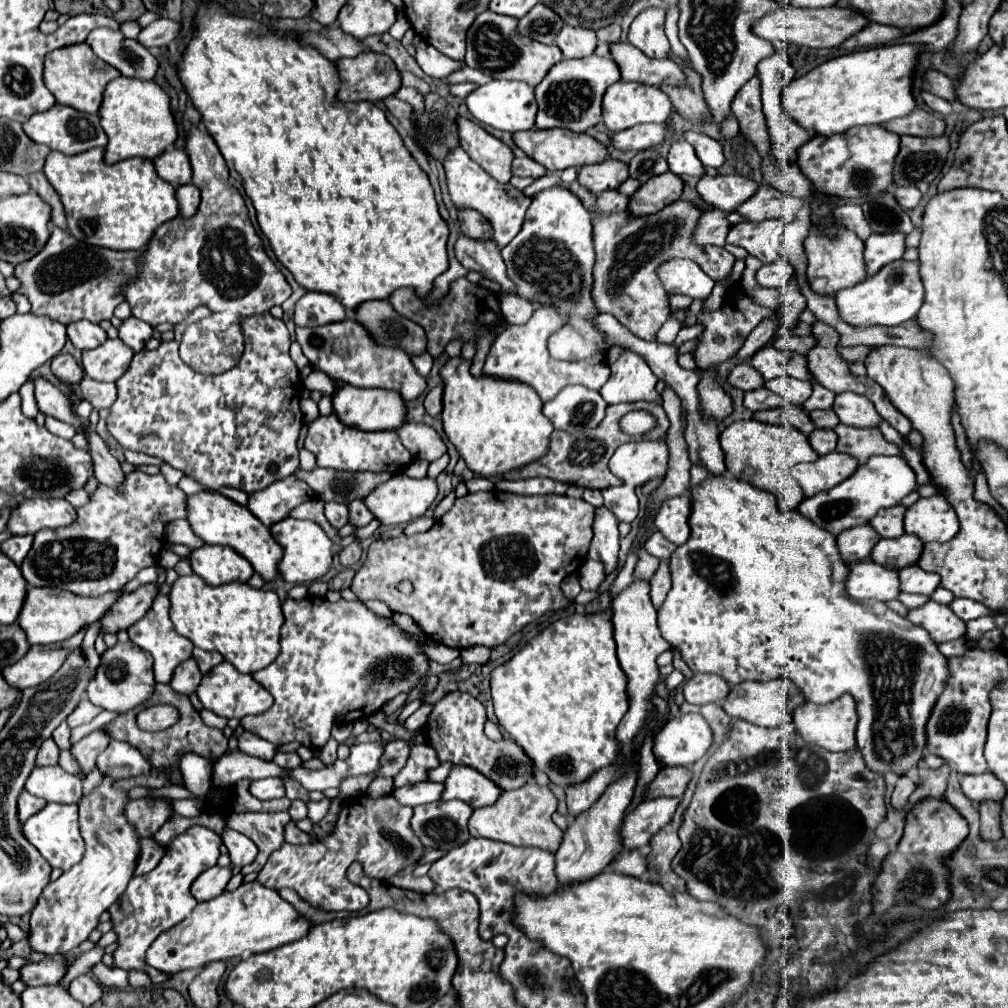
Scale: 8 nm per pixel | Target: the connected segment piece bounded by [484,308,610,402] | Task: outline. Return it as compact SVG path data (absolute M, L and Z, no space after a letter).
M536 308L532 318L522 326L508 324L504 332L490 346L486 366L484 366L484 376L488 374L490 378L496 380L514 380L514 382L528 384L530 388L536 390L542 402L552 400L568 384L582 384L590 390L600 390L610 378L610 368L606 358L592 358L588 362L562 362L550 358L546 350L546 340L548 334L556 330L556 326L560 326L560 314L552 314L552 310L546 308Z

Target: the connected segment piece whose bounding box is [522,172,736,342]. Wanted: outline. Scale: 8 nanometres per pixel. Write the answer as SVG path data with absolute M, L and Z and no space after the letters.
M548 172L546 176L534 180L522 192L532 197L532 194L538 194L552 186L562 186L570 190L592 214L594 250L596 250L596 270L594 270L596 282L592 290L594 302L598 304L600 312L612 312L638 338L646 342L656 342L658 330L670 318L672 312L668 304L668 294L656 272L660 264L672 258L688 258L696 262L714 282L728 282L730 286L736 286L736 282L730 282L730 272L736 258L726 248L696 244L694 230L698 226L702 210L696 208L692 202L676 200L668 204L664 210L646 216L634 216L630 210L604 214L594 210L594 194L586 186L582 186L580 182L566 184L562 182L558 172Z

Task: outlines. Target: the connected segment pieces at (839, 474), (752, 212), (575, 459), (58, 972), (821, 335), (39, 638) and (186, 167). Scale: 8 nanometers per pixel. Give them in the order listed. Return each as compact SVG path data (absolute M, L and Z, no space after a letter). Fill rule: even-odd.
M830 452L820 456L810 464L796 464L792 476L804 490L804 496L816 496L822 490L830 490L842 480L846 480L858 468L856 458L840 452Z
M762 182L756 196L744 202L744 206L738 206L736 212L746 216L750 222L760 222L766 218L784 218L786 214L796 214L804 206L804 202L806 200L788 196Z
M632 402L632 404L612 404L606 408L606 418L590 430L582 430L576 434L568 434L562 430L552 432L552 444L550 450L544 458L540 458L540 462L532 462L532 466L526 466L524 470L518 470L516 474L504 474L504 478L508 480L518 480L518 478L534 478L534 476L544 476L544 478L552 478L552 480L560 480L572 486L582 486L582 488L598 488L604 490L608 486L622 486L624 480L614 476L608 468L608 460L612 458L614 450L620 444L632 442L632 440L656 440L656 438L664 438L666 430L668 430L668 418L666 412L662 410L662 406L650 404L650 402ZM632 410L646 410L656 418L656 426L640 436L630 436L626 432L622 432L620 428L620 420L632 412Z
M46 958L42 962L30 962L26 964L24 968L20 968L20 978L26 982L26 986L42 986L42 984L58 984L70 962L74 958L60 958L60 960L52 960L52 958Z
M820 320L814 324L814 330L812 330L812 332L814 332L814 336L818 338L818 346L812 348L812 350L808 352L808 364L810 364L812 376L816 378L816 382L822 384L824 388L832 390L834 394L854 392L854 394L862 394L862 396L866 396L866 398L874 404L874 408L878 410L878 414L880 414L892 428L896 428L902 436L906 436L906 434L912 430L908 418L904 418L904 416L892 406L892 402L888 402L888 396L884 394L884 390L880 390L880 386L876 386L876 382L872 382L868 376L864 376L864 378L854 376L854 374L848 370L848 362L846 362L844 358L838 356L838 352L836 352L836 346L838 346L838 340L840 340L838 332L836 332L834 328L826 326L826 324L820 322Z
M52 586L31 587L28 588L24 606L20 610L18 624L26 632L30 644L52 644L58 640L66 640L74 636L82 626L96 622L120 598L121 594L122 590L118 590L112 594L104 594L100 598L82 598L61 588L52 588Z
M166 150L160 156L154 158L154 170L156 174L166 180L168 184L172 184L174 188L188 184L192 178L192 170L190 170L190 162L184 150Z

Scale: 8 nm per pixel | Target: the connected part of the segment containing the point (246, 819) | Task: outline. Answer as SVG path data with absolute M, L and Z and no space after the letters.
M232 812L226 818L226 824L232 830L246 834L252 842L256 842L260 850L256 860L242 868L244 874L258 872L266 864L268 856L284 844L284 826L290 820L292 818L288 812L246 812L246 814Z

